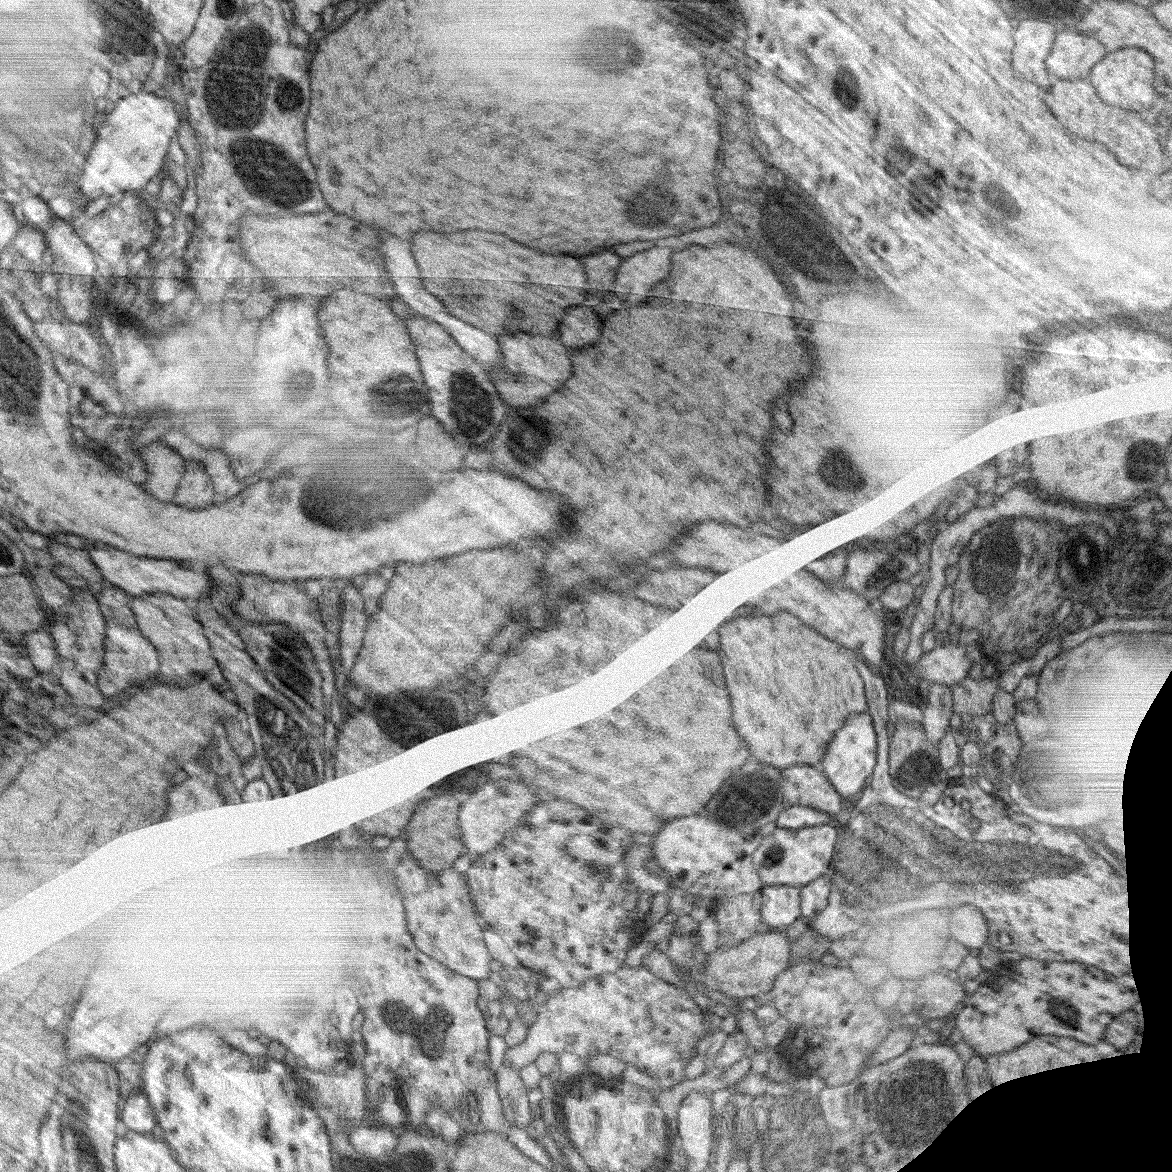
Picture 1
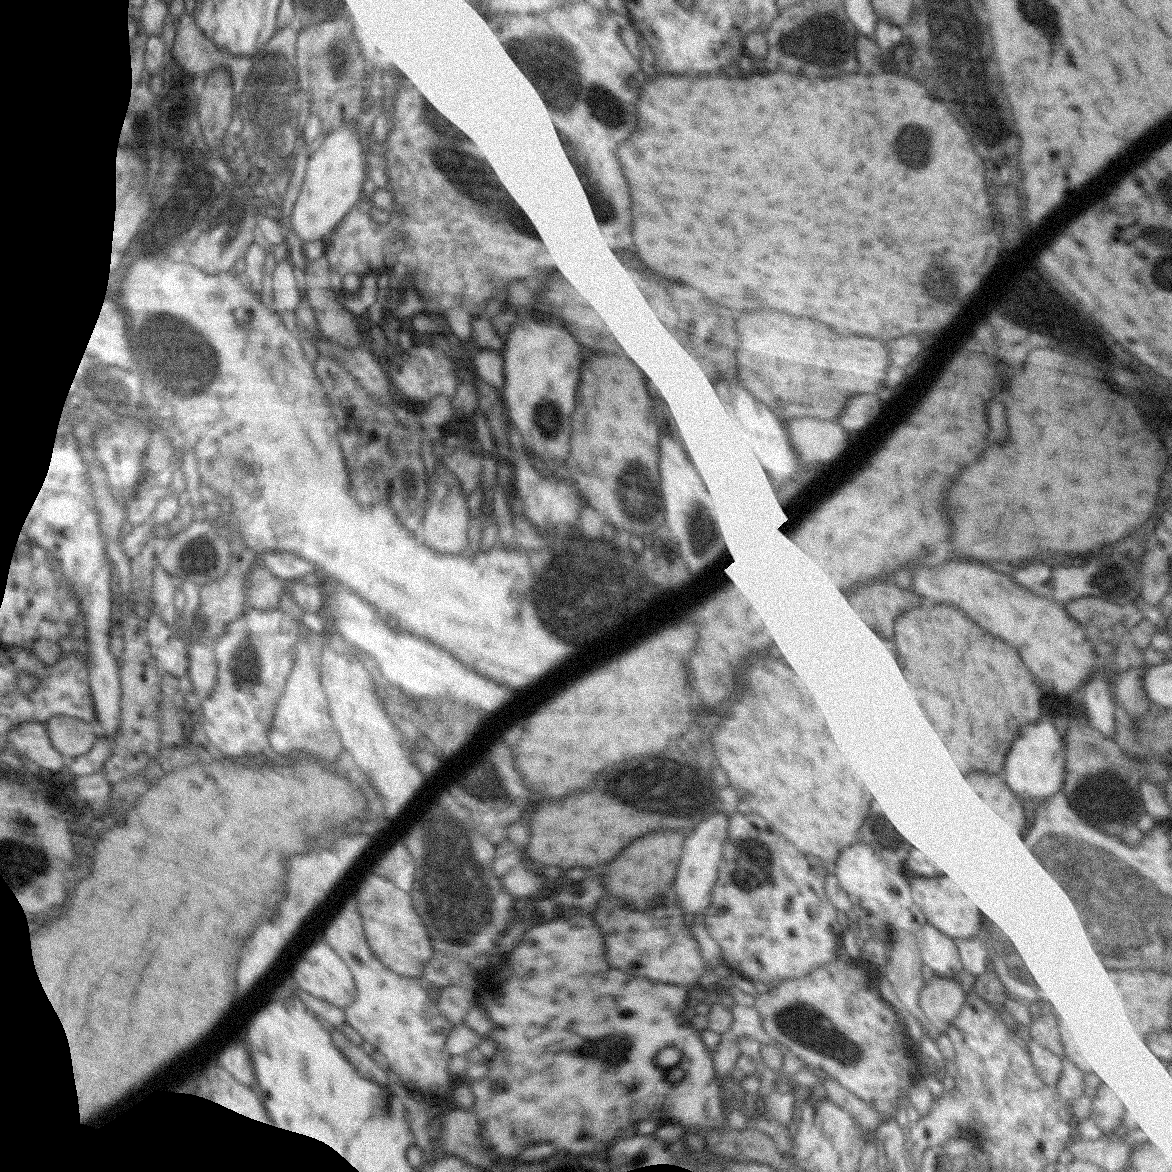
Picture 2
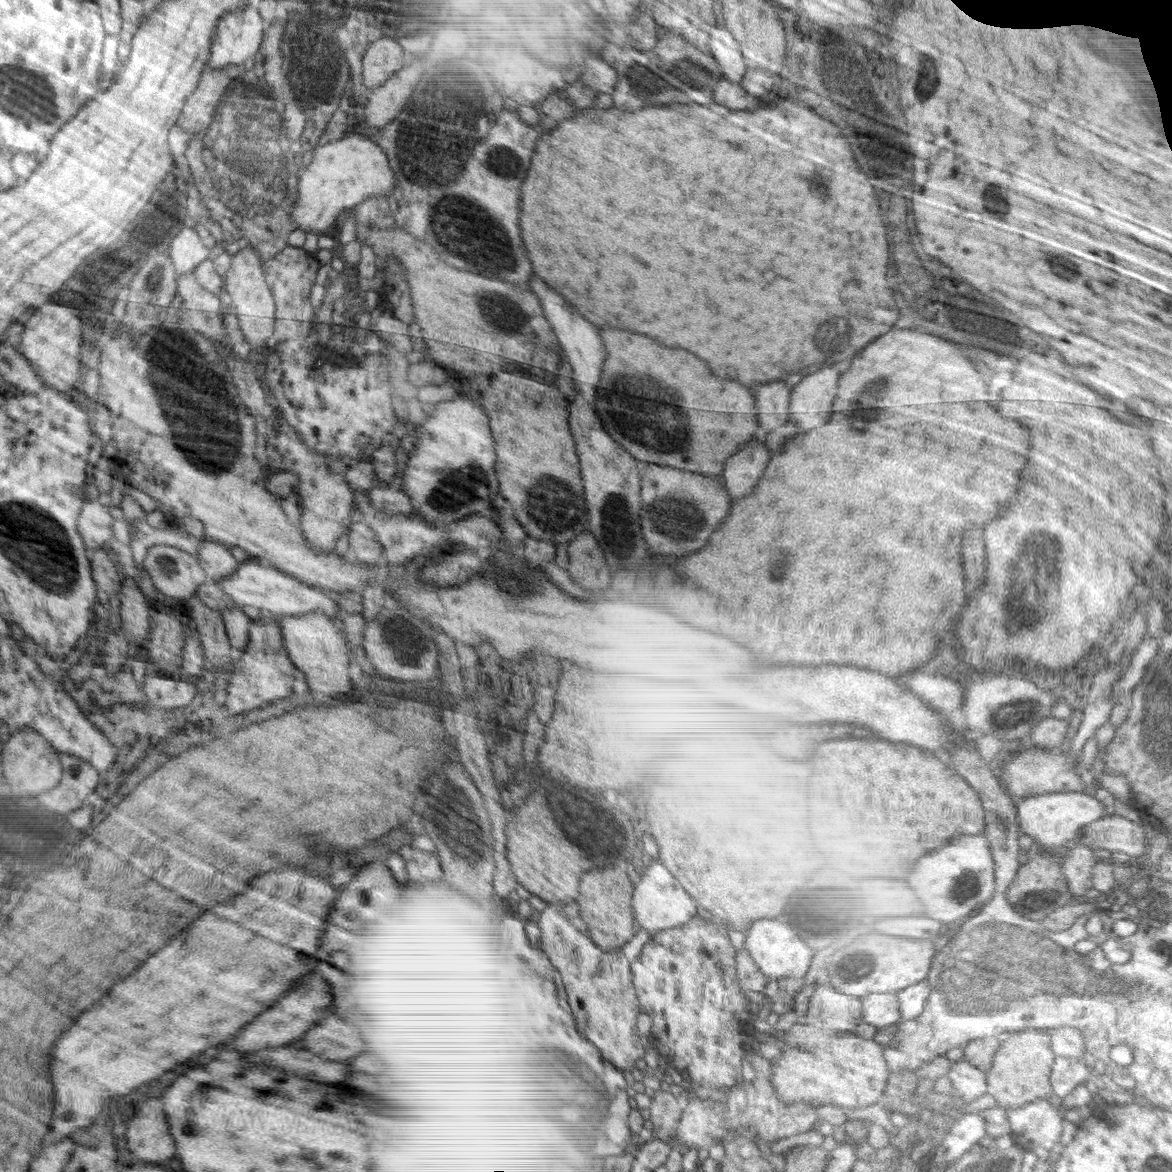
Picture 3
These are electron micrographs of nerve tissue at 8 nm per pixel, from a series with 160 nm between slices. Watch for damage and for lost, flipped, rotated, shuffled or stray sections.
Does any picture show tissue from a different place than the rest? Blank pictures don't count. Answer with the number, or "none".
none

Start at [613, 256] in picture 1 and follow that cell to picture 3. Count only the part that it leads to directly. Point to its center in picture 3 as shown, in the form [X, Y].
[775, 399]

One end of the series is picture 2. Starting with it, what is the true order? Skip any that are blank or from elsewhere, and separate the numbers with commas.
2, 1, 3

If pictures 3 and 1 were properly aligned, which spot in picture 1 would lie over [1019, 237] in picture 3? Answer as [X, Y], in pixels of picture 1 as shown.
[860, 130]

